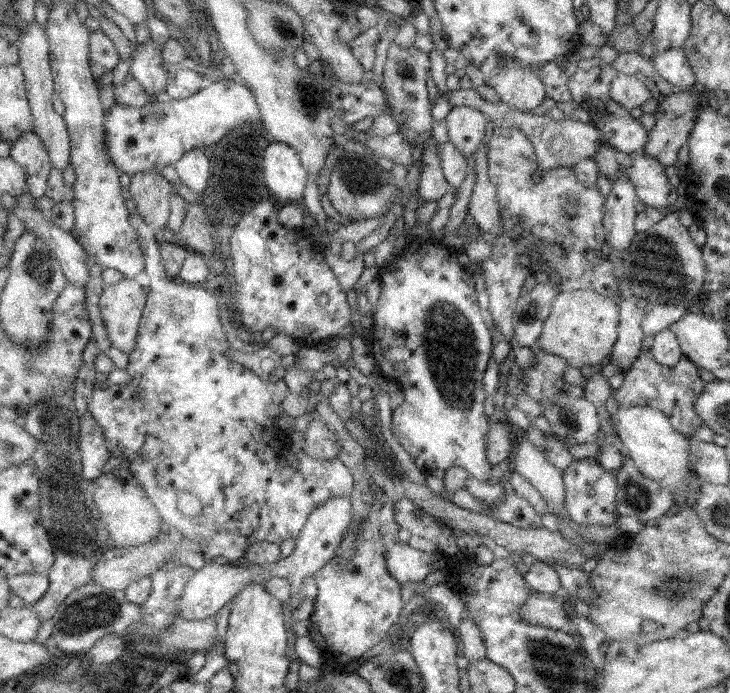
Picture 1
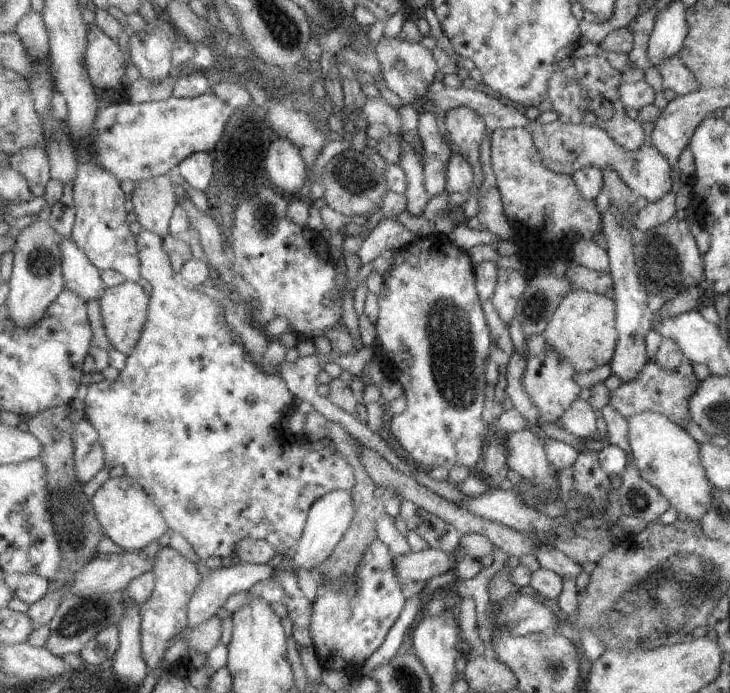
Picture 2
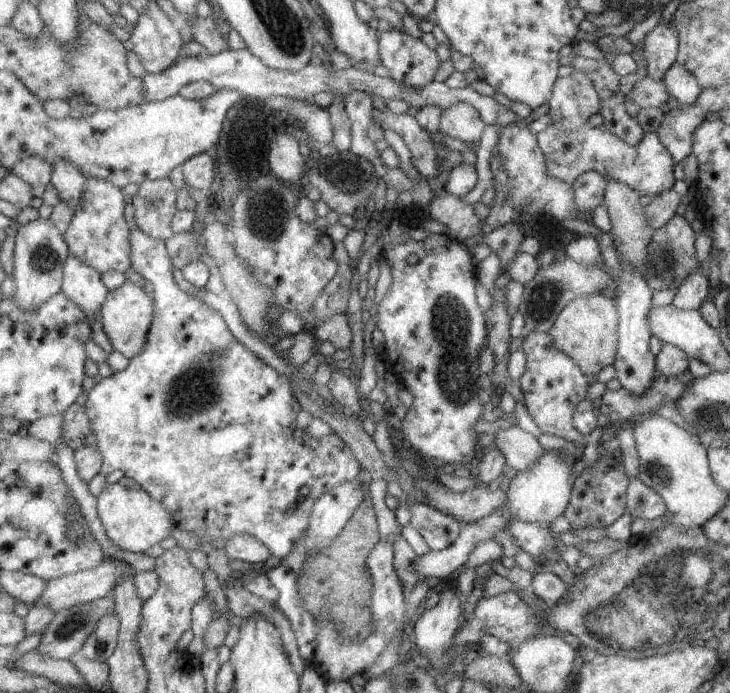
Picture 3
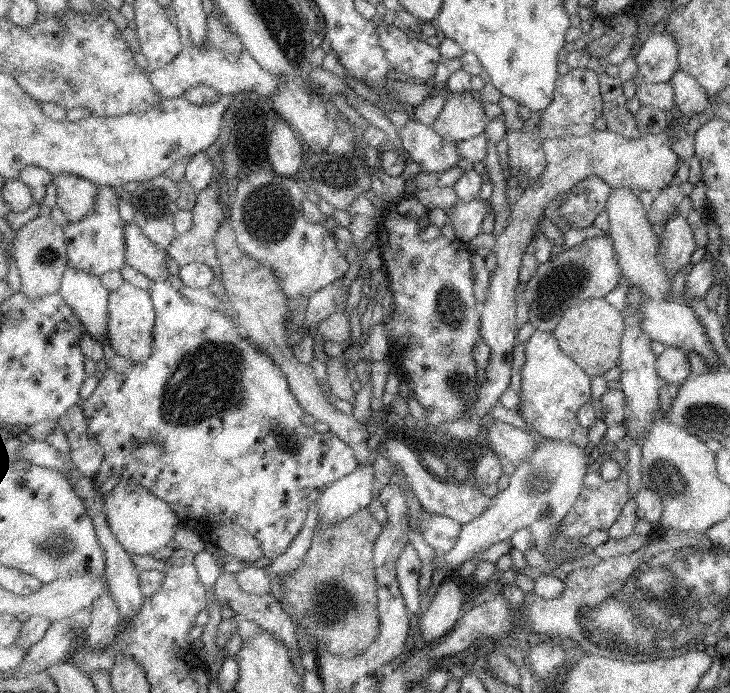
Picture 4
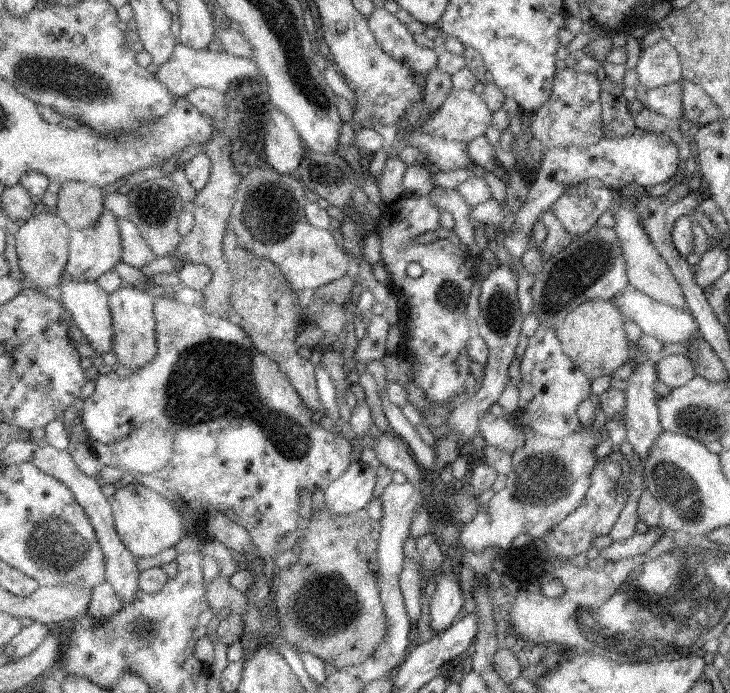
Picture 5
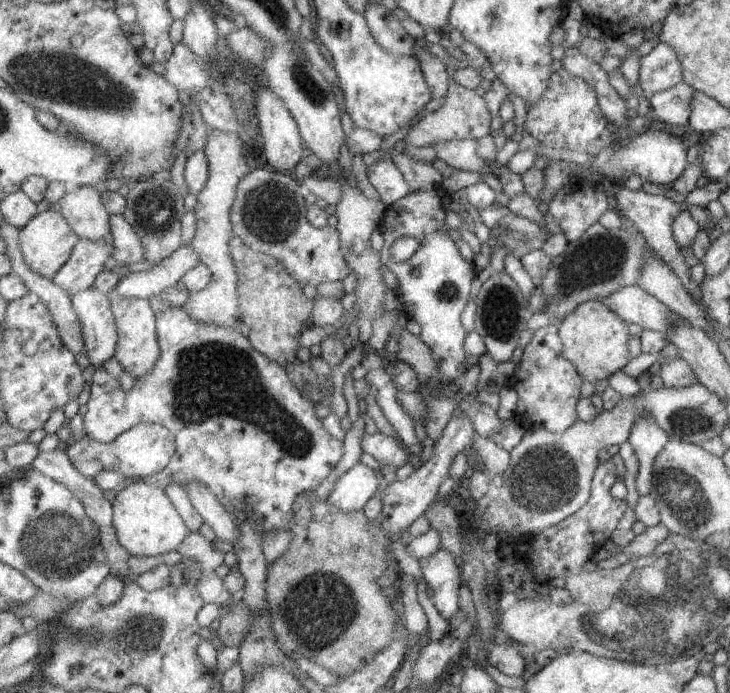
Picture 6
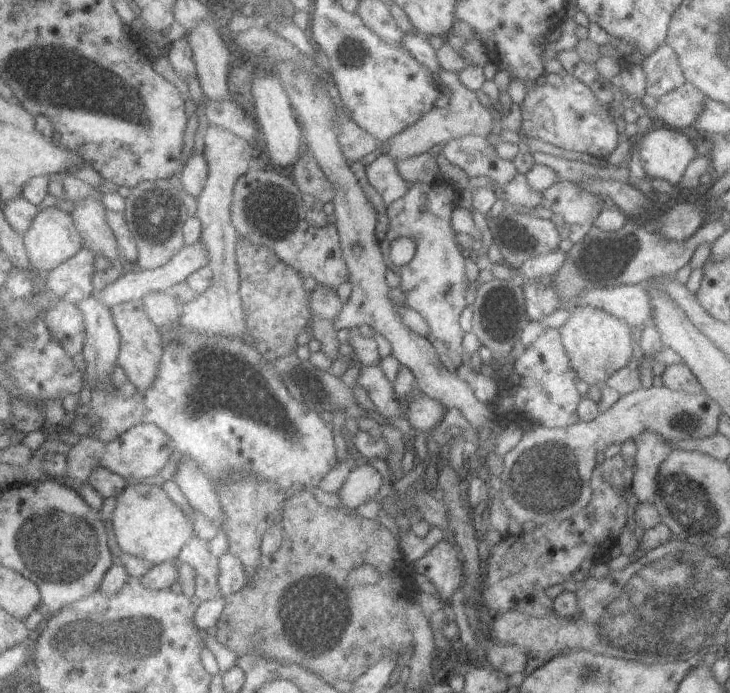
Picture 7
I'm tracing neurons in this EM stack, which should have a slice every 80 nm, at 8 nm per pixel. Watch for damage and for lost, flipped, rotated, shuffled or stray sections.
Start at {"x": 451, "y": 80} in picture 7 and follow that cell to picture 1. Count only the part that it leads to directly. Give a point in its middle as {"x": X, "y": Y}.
{"x": 466, "y": 127}

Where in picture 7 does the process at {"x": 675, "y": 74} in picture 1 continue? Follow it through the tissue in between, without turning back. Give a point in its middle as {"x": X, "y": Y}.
{"x": 717, "y": 118}

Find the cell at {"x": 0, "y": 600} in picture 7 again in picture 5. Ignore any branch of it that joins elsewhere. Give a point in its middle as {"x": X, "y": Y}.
{"x": 18, "y": 583}

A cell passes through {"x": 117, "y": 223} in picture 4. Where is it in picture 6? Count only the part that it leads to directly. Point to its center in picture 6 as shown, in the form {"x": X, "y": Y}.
{"x": 80, "y": 274}

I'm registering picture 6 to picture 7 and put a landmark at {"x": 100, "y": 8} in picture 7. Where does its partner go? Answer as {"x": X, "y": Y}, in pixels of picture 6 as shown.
{"x": 100, "y": 8}

